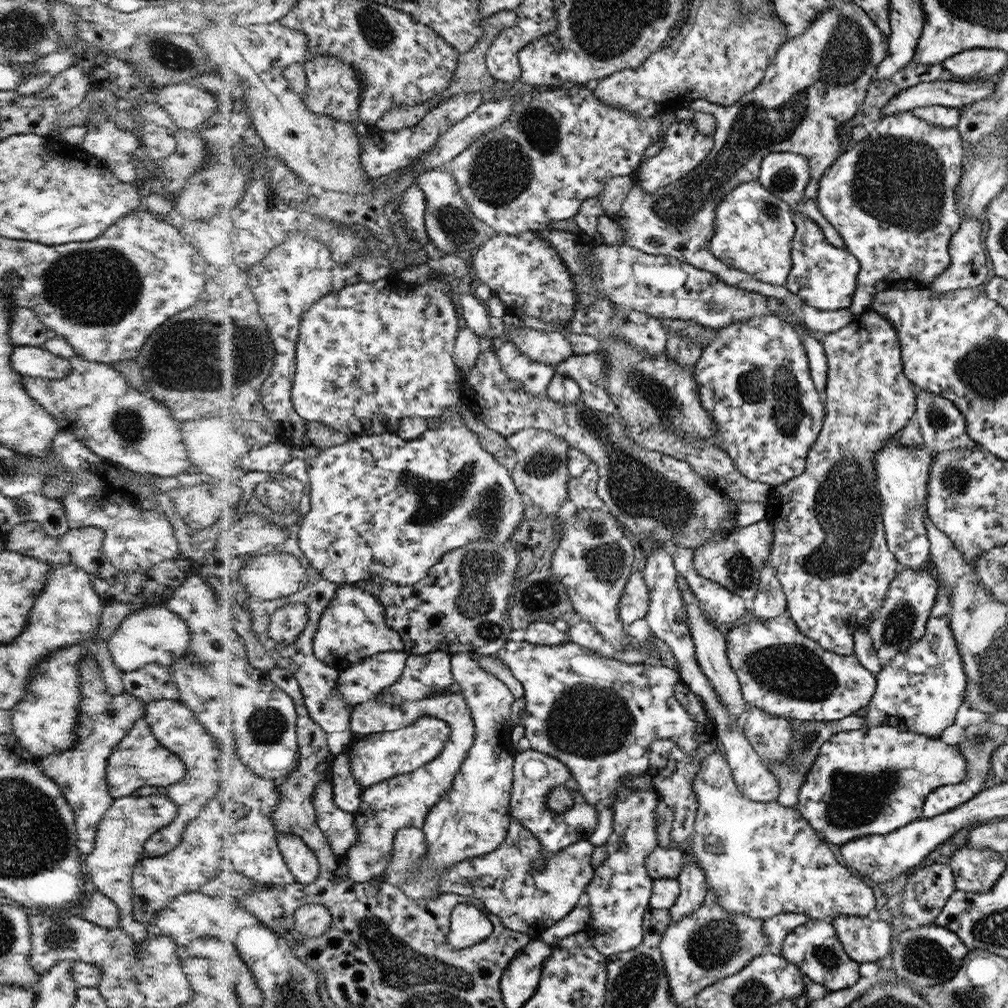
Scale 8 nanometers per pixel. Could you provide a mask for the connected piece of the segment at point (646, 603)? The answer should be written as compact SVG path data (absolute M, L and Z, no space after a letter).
M642 571L634 572L625 586L619 605L619 617L626 626L644 619L650 606L649 590Z

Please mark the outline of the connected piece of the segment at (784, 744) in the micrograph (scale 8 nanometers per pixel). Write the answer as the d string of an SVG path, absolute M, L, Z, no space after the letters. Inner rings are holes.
M751 706L744 725L744 732L761 758L786 760L793 744L791 721L785 717L768 714Z

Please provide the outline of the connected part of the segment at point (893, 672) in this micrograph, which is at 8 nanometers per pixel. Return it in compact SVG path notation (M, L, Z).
M940 586L925 637L891 658L876 675L876 692L866 706L868 727L893 726L938 739L954 724L956 712L965 698L967 674L951 627L951 608L950 591Z

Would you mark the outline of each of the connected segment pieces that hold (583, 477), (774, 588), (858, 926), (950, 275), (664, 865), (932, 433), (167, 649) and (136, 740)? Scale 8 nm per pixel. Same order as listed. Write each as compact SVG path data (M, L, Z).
M590 463L579 477L570 477L568 482L568 494L570 501L580 509L604 509L605 505L598 497L597 482L599 474L597 466Z
M770 562L761 570L760 589L748 605L752 611L750 615L760 621L780 617L787 610L784 587Z
M842 916L832 921L836 927L845 950L854 962L876 962L884 958L891 951L892 933L895 929L882 919L871 921L868 917Z
M966 217L949 242L951 265L928 286L935 295L982 285L987 275L987 256L980 236L981 222Z
M656 847L646 858L648 872L653 879L674 878L680 875L685 861L682 848Z
M919 388L915 392L916 421L925 449L947 451L978 448L976 442L970 438L966 416L956 404Z
M164 602L140 607L138 613L130 614L122 620L118 630L104 646L112 655L114 664L121 671L133 671L152 662L169 667L176 659L187 654L192 640L188 625Z
M145 716L139 718L118 743L116 750L108 757L106 767L108 790L115 799L132 795L142 788L154 790L158 787L170 786L178 782L184 773L183 760L162 746L162 743L152 734Z

